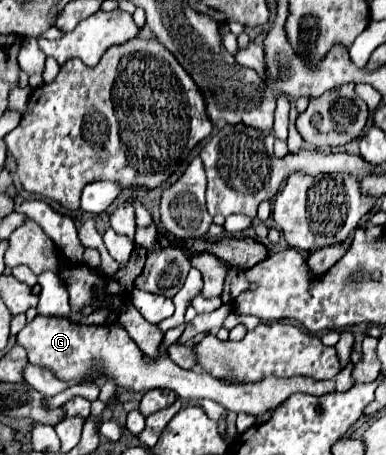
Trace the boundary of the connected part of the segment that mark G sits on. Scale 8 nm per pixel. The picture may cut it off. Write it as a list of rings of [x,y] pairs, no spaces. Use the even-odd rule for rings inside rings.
[[[36,316],[30,324],[26,324],[24,330],[18,334],[18,344],[24,346],[28,352],[30,364],[54,368],[56,376],[60,380],[72,380],[82,382],[94,374],[102,374],[108,380],[114,380],[118,386],[140,390],[152,390],[152,388],[168,388],[176,392],[182,400],[198,400],[198,398],[210,398],[218,404],[222,404],[228,412],[246,412],[252,416],[260,416],[268,412],[270,408],[276,410],[284,400],[288,400],[292,394],[312,394],[322,396],[330,392],[346,392],[354,386],[352,380],[352,362],[346,370],[338,372],[332,380],[312,380],[312,378],[296,378],[296,380],[284,380],[278,376],[266,376],[260,382],[226,382],[220,378],[210,376],[204,370],[180,370],[172,360],[164,360],[164,348],[160,348],[160,360],[148,358],[140,348],[136,348],[136,342],[116,324],[112,326],[88,326],[88,324],[76,324],[70,318],[58,318],[58,316]]]

